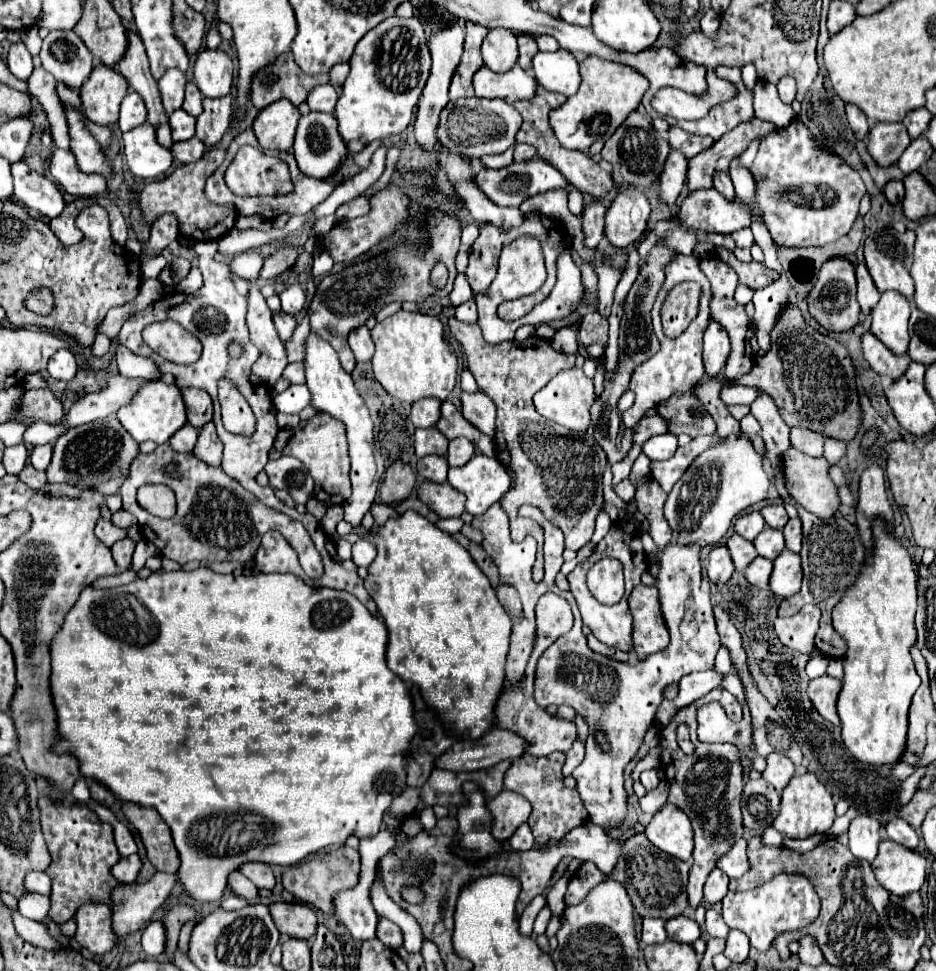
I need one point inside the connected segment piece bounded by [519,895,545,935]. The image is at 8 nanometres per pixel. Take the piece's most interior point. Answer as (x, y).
(532, 909)

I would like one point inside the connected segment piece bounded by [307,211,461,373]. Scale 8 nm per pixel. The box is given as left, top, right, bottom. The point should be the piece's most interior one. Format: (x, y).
(358, 292)

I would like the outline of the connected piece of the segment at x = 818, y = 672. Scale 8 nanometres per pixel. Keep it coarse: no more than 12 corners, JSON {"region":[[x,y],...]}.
{"region":[[817,653],[807,663],[811,679],[825,675],[829,657]]}

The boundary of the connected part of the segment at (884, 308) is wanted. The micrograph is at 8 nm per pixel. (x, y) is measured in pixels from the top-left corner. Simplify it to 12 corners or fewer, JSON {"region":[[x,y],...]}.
{"region":[[883,293],[871,333],[897,355],[909,349],[909,301]]}

